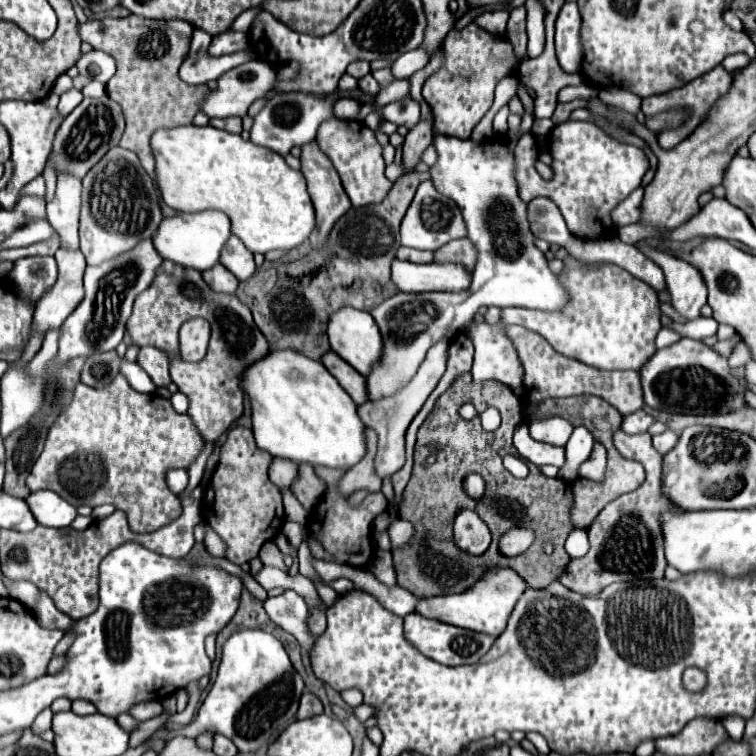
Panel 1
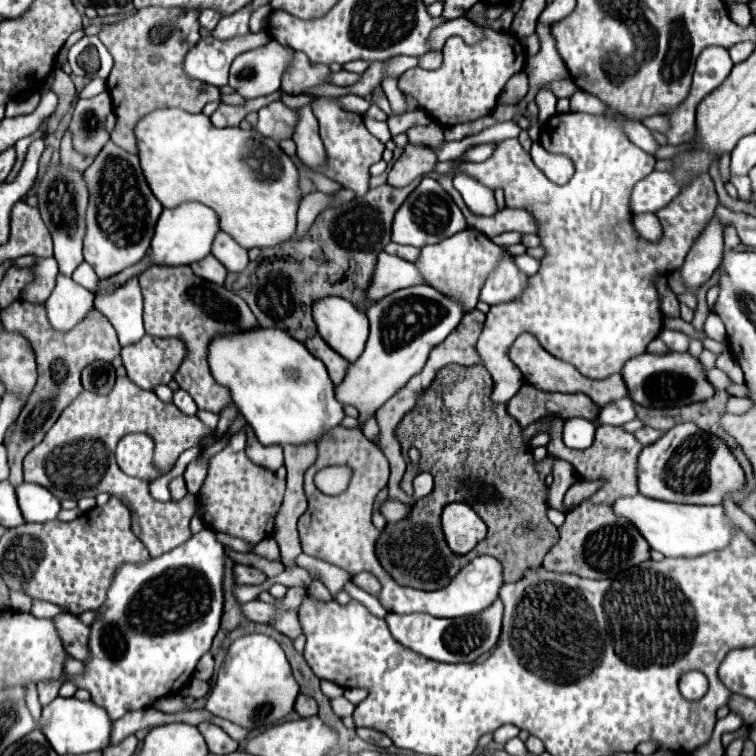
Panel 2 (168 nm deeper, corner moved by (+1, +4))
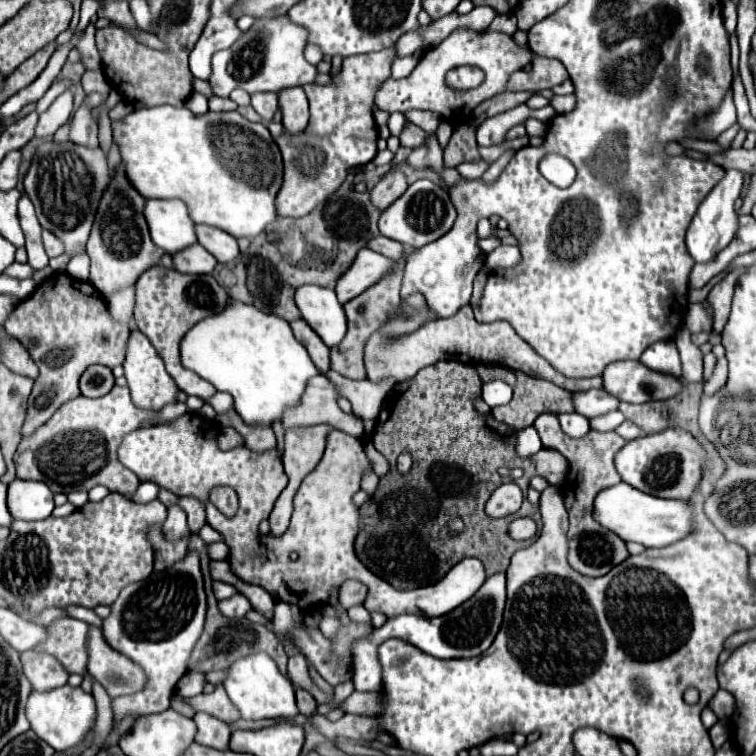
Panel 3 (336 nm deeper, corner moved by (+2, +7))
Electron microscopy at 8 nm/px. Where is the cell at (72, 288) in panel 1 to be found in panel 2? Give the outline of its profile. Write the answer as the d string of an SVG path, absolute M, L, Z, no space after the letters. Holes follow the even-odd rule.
M51 165L39 183L39 211L53 235L55 259L59 263L59 273L71 277L79 263L83 263L83 235L85 235L85 209L87 209L87 187L83 175L65 165Z

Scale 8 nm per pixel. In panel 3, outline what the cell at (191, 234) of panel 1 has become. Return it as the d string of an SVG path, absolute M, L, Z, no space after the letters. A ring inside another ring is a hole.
M148 200L144 214L154 244L164 252L176 254L196 242L194 222L182 200Z

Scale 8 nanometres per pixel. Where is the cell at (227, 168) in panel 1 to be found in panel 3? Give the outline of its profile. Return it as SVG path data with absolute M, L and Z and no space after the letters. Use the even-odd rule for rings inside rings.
M154 106L154 108L138 108L132 110L128 116L124 116L118 122L112 122L112 136L114 142L120 148L120 156L122 156L122 164L126 168L126 176L134 182L134 188L144 196L144 198L178 198L182 202L186 202L190 216L194 218L194 222L198 224L210 224L216 228L226 230L228 234L232 234L234 238L254 238L258 236L266 224L276 220L276 210L274 210L274 198L278 188L282 186L282 156L280 150L276 146L276 142L272 140L268 128L264 124L256 124L246 120L242 114L238 112L206 112L206 114L192 114L186 106Z

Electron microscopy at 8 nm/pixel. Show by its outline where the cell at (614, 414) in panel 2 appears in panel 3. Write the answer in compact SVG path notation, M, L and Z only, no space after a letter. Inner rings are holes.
M586 390L586 392L572 392L574 410L586 418L594 418L618 408L618 400L604 390Z

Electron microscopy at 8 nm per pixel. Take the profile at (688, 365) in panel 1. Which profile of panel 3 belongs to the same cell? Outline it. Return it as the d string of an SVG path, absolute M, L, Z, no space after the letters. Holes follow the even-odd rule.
M636 360L612 362L602 372L602 390L614 394L620 402L644 404L650 400L666 400L678 394L682 380L654 372Z

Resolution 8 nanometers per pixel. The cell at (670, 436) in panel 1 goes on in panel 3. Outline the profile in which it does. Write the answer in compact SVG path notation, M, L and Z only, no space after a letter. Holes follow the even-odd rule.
M622 422L618 428L614 428L614 432L618 436L622 436L624 440L634 440L634 438L638 438L642 434L642 430L632 422Z

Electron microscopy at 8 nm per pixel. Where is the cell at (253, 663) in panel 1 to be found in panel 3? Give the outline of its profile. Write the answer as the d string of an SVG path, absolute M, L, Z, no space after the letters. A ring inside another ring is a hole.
M264 652L234 662L228 670L228 678L224 680L224 688L244 720L264 720L264 718L280 718L280 716L292 718L298 714L292 682L284 674L280 674L274 660L268 658Z

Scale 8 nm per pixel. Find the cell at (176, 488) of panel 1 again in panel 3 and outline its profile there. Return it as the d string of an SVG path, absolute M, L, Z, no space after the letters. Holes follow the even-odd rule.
M174 504L174 506L168 508L168 518L162 524L162 532L164 532L166 540L186 538L190 534L188 524L186 524L186 514L184 514L184 510L178 504Z

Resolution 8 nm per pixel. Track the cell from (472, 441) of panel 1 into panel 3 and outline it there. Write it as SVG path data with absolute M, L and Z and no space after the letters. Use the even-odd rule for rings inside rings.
M442 360L442 362L436 362L436 364L432 364L432 366L422 368L410 382L398 384L398 386L390 392L390 396L384 400L382 412L380 412L380 416L378 416L378 420L376 420L376 430L374 430L372 442L374 442L374 448L376 448L380 454L384 454L384 458L388 460L390 472L380 478L378 490L368 498L366 504L360 506L360 514L362 514L362 520L360 520L360 522L362 522L362 526L358 526L358 538L354 540L354 552L358 554L358 558L362 560L364 566L370 566L370 572L374 572L378 578L384 578L384 580L386 580L388 584L392 584L394 588L412 590L412 588L420 588L420 586L430 586L430 584L438 582L454 564L458 564L458 562L464 560L464 558L478 558L478 560L484 564L486 576L492 576L494 572L504 572L504 570L508 568L508 564L510 564L512 554L514 554L516 550L520 550L520 548L528 548L528 546L536 540L536 536L530 538L530 540L522 540L522 542L512 540L512 538L508 536L508 524L510 524L514 518L532 518L532 520L540 526L538 506L534 506L530 500L526 500L526 490L528 490L530 478L532 478L532 476L544 476L548 482L557 482L559 486L564 482L564 478L566 478L568 460L566 460L564 456L560 456L556 450L542 448L538 454L534 454L534 456L530 456L530 458L524 458L524 460L516 456L516 450L514 450L514 446L516 446L516 430L510 428L510 426L506 426L506 424L502 424L502 422L496 422L496 420L492 418L492 414L484 414L484 416L482 416L482 414L476 412L474 400L480 396L480 388L482 388L482 382L480 382L480 376L478 376L478 372L476 372L474 366L462 364L462 362L454 362L454 360ZM404 450L410 452L410 456L412 456L412 468L410 468L408 474L400 474L400 472L396 470L396 458L398 458L400 452L404 452ZM502 466L506 466L506 468L516 468L516 466L520 466L520 468L524 470L524 476L518 478L518 480L514 480L514 478L510 478L510 476L500 476L500 474L498 474L498 468L502 468ZM506 482L516 482L516 484L522 488L522 492L524 492L522 508L520 508L518 512L506 516L506 518L490 518L490 516L486 516L486 514L484 514L484 504L486 504L486 500L490 498L490 494L492 494L498 486L502 486L502 484L506 484ZM450 518L462 518L462 520L466 522L466 530L462 530L462 534L450 534L450 528L448 528Z

